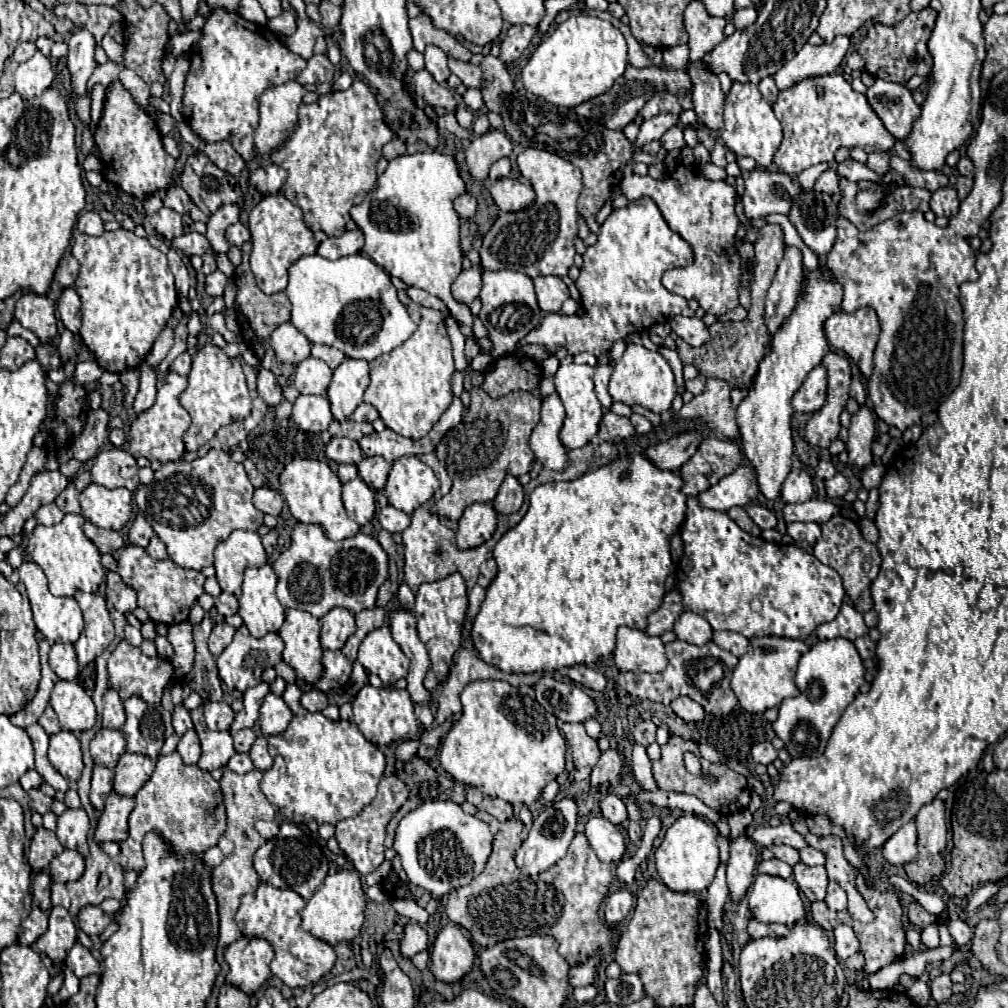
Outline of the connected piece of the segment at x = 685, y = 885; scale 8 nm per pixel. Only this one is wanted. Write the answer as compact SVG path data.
M682 816L668 830L662 844L656 848L656 868L664 884L674 892L702 892L706 890L716 874L720 864L718 844L716 844L716 828L706 824L700 816Z

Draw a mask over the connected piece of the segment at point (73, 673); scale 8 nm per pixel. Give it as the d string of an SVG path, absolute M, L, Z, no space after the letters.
M62 642L52 644L48 654L48 664L62 680L76 680L78 676L78 662L72 644L62 644Z

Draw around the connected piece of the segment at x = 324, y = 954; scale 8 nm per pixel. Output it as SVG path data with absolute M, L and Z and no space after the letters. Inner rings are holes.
M260 884L254 894L246 894L242 898L242 904L236 912L236 924L244 936L264 938L266 942L270 942L276 952L272 974L290 988L302 988L306 984L318 982L332 970L336 962L336 954L330 944L314 938L300 928L300 912L304 910L304 906L306 900L300 898L296 892L278 890L270 884Z

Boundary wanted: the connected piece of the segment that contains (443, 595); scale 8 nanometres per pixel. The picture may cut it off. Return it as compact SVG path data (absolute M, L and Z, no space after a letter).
M454 572L442 580L436 580L436 582L420 584L420 588L418 588L412 614L416 616L416 622L418 622L418 636L424 642L428 656L432 660L432 666L430 666L426 680L424 680L424 686L428 690L434 690L448 676L454 652L460 648L460 636L462 636L466 608L468 608L466 582L458 572Z

